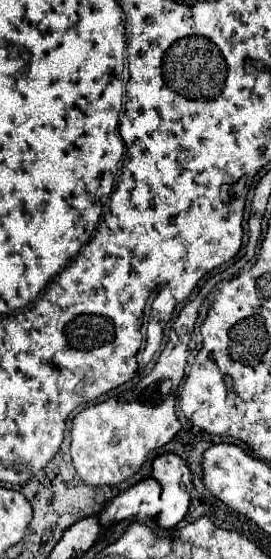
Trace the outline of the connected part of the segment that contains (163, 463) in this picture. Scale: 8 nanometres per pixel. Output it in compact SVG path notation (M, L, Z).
M160 454L152 462L152 478L162 486L162 510L156 516L156 524L168 530L188 512L192 474L176 454Z

